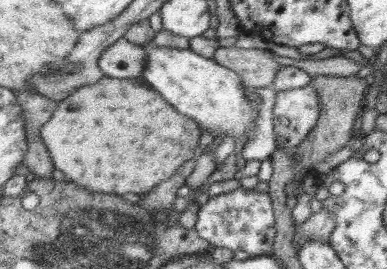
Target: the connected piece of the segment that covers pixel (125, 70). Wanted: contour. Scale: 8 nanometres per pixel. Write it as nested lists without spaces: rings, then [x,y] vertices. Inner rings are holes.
[[[122,37],[102,50],[97,66],[108,77],[141,79],[146,60],[144,47],[130,43]]]

